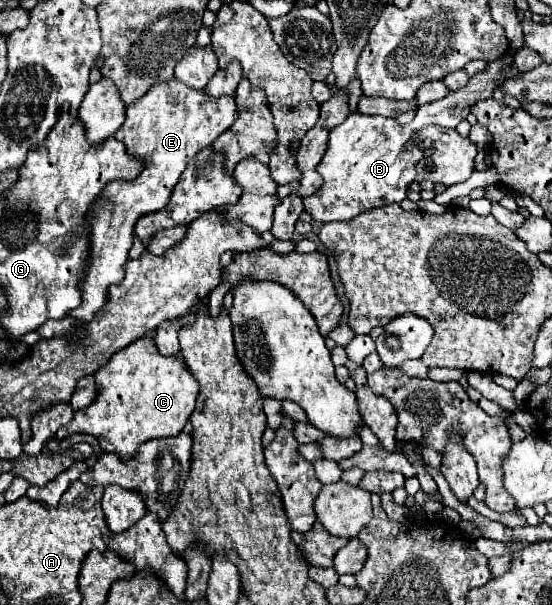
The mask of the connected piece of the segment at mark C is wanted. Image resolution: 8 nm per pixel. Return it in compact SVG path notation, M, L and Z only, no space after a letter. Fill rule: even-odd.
M150 336L140 338L138 342L132 342L130 346L126 346L126 350L120 350L118 354L114 354L114 358L110 358L106 366L96 370L94 380L96 380L94 402L86 408L76 410L70 424L62 426L56 432L56 438L64 440L66 436L76 434L76 432L92 434L98 438L104 452L116 452L122 460L132 458L136 454L136 448L150 438L178 436L194 410L194 402L198 396L198 388L200 388L200 384L194 380L188 366L178 356L162 356L156 348L154 338Z

